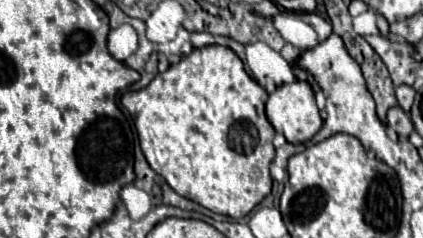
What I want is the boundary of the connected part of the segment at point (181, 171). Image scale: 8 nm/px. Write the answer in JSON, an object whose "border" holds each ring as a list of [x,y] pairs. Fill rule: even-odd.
{"border":[[[208,46],[194,50],[178,64],[172,64],[144,90],[124,94],[120,102],[134,118],[140,148],[150,168],[160,174],[176,194],[190,198],[216,214],[242,218],[250,214],[272,189],[269,166],[274,158],[274,128],[264,112],[266,98],[266,90],[248,76],[242,60],[230,48]],[[254,169],[259,172],[258,180],[252,179]]]}

